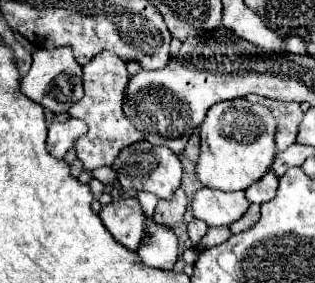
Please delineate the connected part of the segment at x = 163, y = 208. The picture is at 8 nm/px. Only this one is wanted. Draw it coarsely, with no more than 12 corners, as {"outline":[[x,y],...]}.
{"outline":[[178,189],[170,201],[158,201],[152,219],[174,229],[184,219],[188,199]]}

